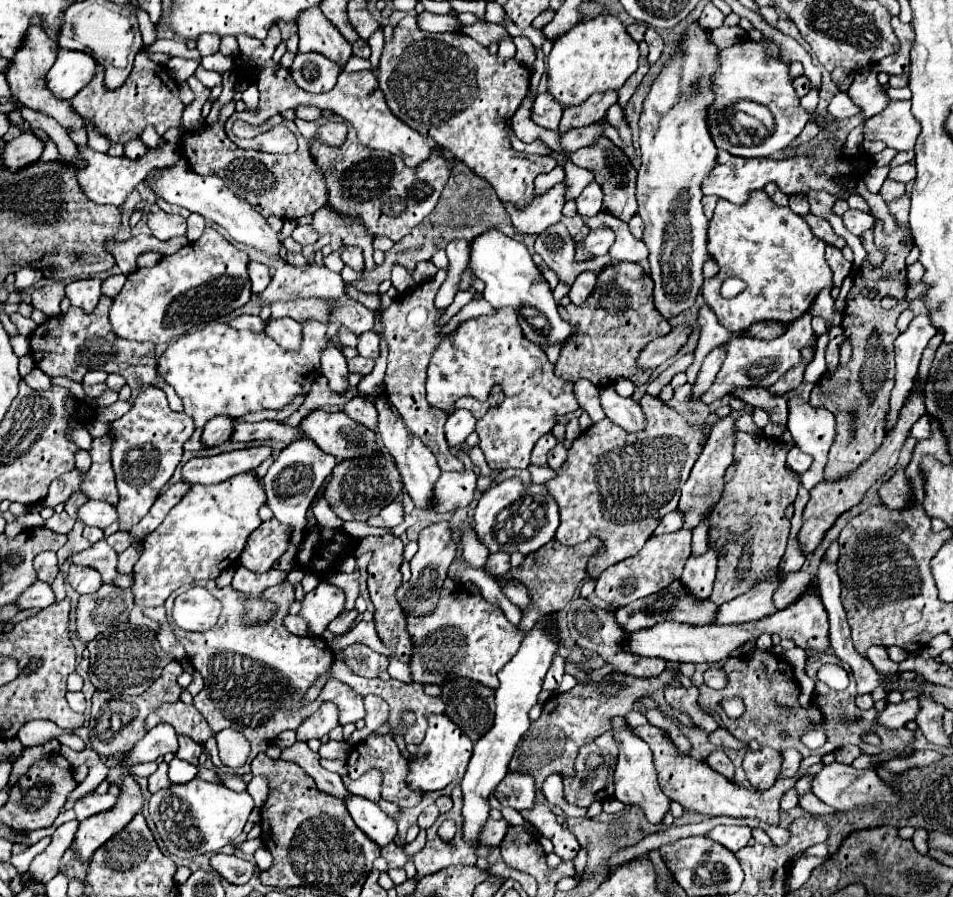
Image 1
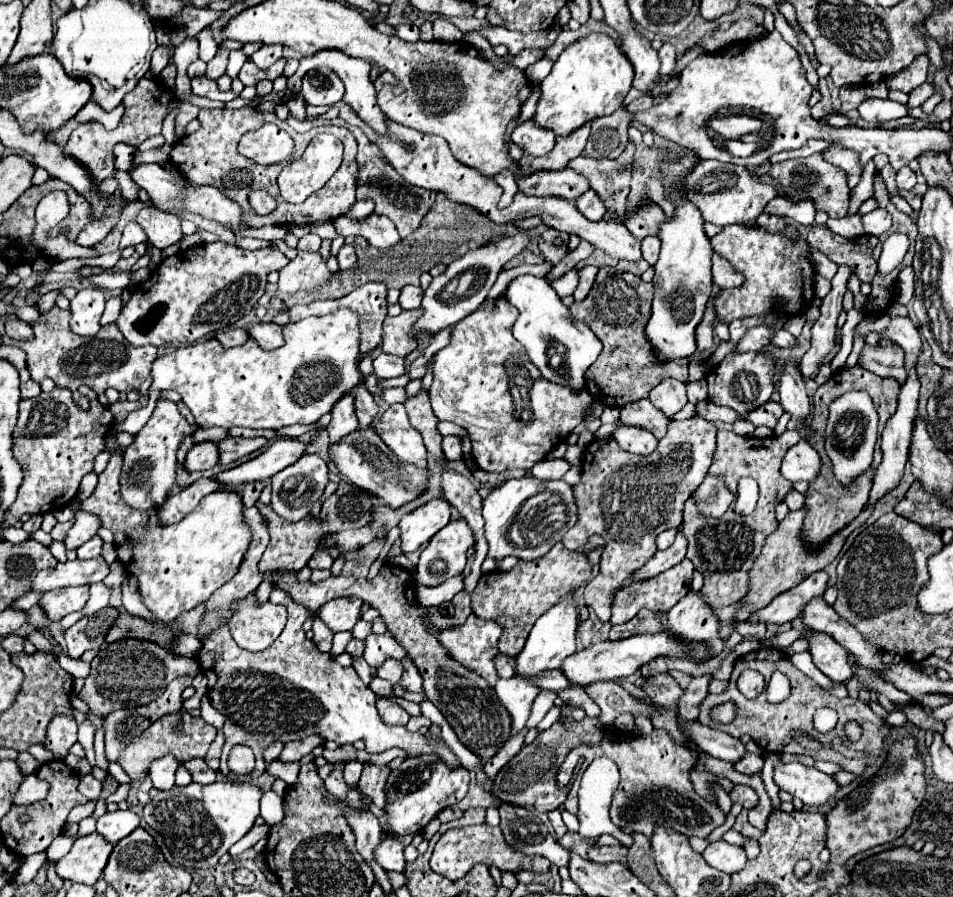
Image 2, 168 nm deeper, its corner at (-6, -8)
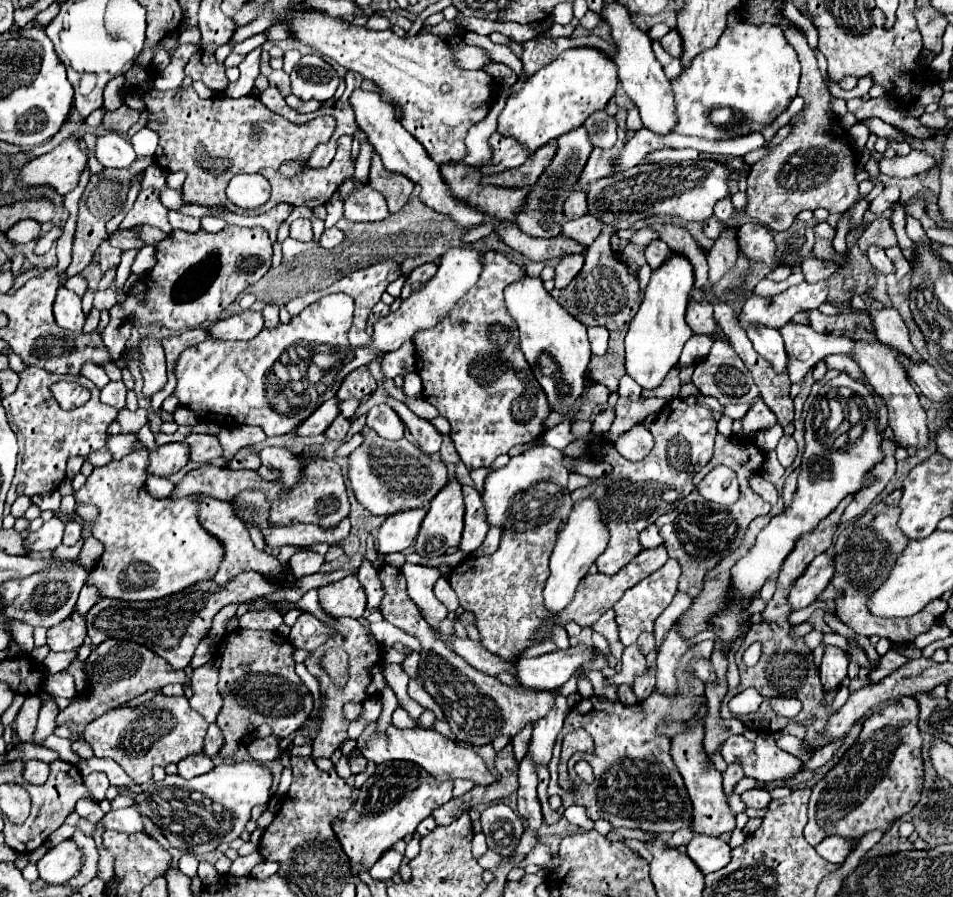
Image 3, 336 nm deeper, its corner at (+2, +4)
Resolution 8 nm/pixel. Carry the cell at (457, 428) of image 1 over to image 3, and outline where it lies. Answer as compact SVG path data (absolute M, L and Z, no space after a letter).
M388 398L386 400L388 406L392 406L396 410L396 414L400 416L400 420L408 426L410 434L414 436L414 442L420 446L420 450L424 450L426 454L434 454L440 450L440 444L442 444L442 436L440 432L428 422L428 420L422 420L418 416L414 416L406 404L394 400L394 398Z

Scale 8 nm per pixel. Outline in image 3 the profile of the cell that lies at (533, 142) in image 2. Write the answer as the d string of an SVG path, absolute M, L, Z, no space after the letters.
M494 132L488 142L492 148L492 160L486 166L478 166L482 176L492 176L504 170L518 168L530 158L530 152L524 146L520 146L520 142L516 142L514 138L504 138L498 132Z

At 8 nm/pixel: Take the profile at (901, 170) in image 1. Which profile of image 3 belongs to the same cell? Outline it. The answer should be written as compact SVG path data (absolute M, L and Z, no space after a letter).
M912 150L908 156L894 156L894 158L882 158L880 160L880 174L892 176L892 178L908 178L922 174L930 170L936 164L934 156L922 152L922 150Z

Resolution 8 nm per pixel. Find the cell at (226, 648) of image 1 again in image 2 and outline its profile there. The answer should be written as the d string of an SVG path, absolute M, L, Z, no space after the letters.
M274 589L269 597L270 602L274 604L284 604L288 608L288 624L284 628L284 632L280 634L280 638L274 640L272 646L268 646L262 652L248 652L242 650L234 638L230 636L228 630L228 622L220 624L216 630L212 630L208 636L204 636L202 642L202 650L198 652L198 662L200 662L200 670L206 674L208 678L208 696L210 696L210 704L212 708L216 708L218 712L224 714L224 748L222 748L222 758L220 758L220 772L232 780L232 782L240 782L240 778L236 778L228 766L226 766L226 758L228 752L234 744L248 744L254 754L256 754L256 768L254 772L246 778L258 778L264 770L266 770L266 762L264 762L264 750L268 744L272 742L292 742L292 740L300 740L304 736L310 734L320 734L326 740L334 740L336 744L352 744L356 740L364 740L366 742L366 750L368 752L382 752L386 748L398 746L404 748L408 752L408 756L422 756L428 752L438 754L448 766L458 766L458 758L452 754L452 750L444 744L444 742L432 742L428 740L424 734L420 732L408 732L404 726L388 726L380 720L378 712L376 712L376 694L370 690L370 686L366 686L360 676L356 674L354 668L344 668L340 666L330 654L322 654L314 642L306 642L302 624L308 618L308 610L304 610L304 606L296 606L296 602L292 602L292 598L288 598L288 594L284 594L284 590Z

